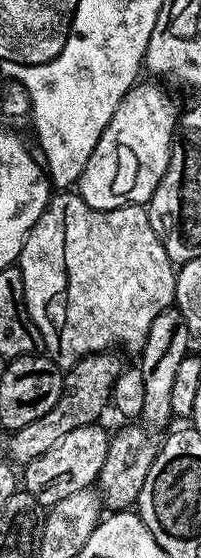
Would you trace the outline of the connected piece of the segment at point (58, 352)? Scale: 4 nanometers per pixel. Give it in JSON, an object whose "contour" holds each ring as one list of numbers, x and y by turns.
{"contour":[[76,191,57,192,48,202,38,223,34,223,30,235,26,235,26,243,20,252,18,268,22,275,26,307,30,311,30,319,34,319,34,323,42,335,47,356,51,357,52,361,65,371,78,364,83,357,89,357,91,353,120,350,125,354,127,354,126,352,132,353,132,355,139,354,146,343,146,335,150,335,150,325,154,323,154,319,158,319,158,315,162,315,162,311,173,308,176,300,176,269,174,263,166,255,166,247,162,247,162,243,150,223,147,208,144,205,127,205,117,209,95,209,85,203,79,192]]}

